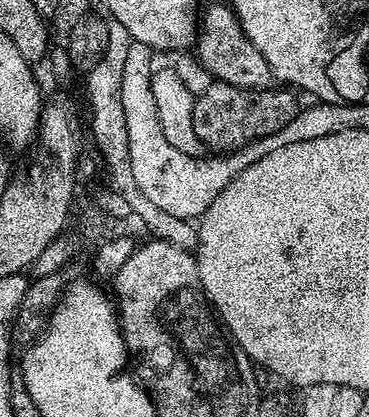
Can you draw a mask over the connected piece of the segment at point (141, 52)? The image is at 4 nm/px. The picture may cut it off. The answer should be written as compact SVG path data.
M131 41L124 74L120 77L120 102L124 105L124 129L132 177L140 187L140 193L144 193L156 209L164 209L164 213L172 213L172 217L194 221L206 212L208 205L212 205L212 201L216 201L216 197L220 197L222 190L237 176L234 158L229 153L214 153L209 156L211 159L206 159L180 153L168 145L168 137L164 137L164 129L160 129L160 116L156 114L156 100L152 94L156 63L150 58L152 52L148 45Z

